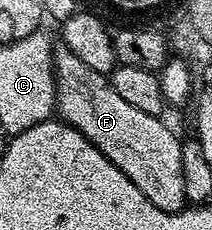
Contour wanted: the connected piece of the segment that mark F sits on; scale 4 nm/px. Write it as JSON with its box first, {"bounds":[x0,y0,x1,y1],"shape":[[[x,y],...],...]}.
{"bounds":[53,45,185,211],"shape":[[[63,45],[53,48],[53,82],[57,88],[55,111],[60,122],[83,133],[151,205],[164,211],[185,210],[182,140],[177,139],[164,118],[143,113],[143,109],[135,109],[135,105],[123,101],[110,85],[108,75],[91,69],[91,65],[79,61],[79,57]]]}

